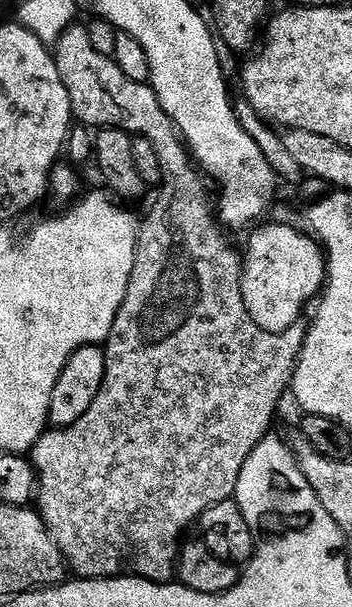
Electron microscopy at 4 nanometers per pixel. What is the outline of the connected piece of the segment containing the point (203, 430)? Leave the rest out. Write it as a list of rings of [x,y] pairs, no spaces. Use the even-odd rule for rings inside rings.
[[[81,25],[66,29],[61,40],[55,44],[55,58],[59,77],[63,85],[67,85],[67,93],[71,97],[73,113],[78,124],[89,129],[118,127],[121,131],[127,131],[130,135],[146,139],[151,141],[151,145],[155,145],[155,153],[162,167],[159,187],[161,192],[158,193],[149,216],[146,219],[142,218],[139,223],[137,252],[135,265],[131,269],[131,281],[127,285],[123,305],[115,317],[113,328],[103,347],[105,376],[103,385],[99,389],[99,397],[91,401],[91,409],[87,409],[87,413],[83,413],[83,417],[79,417],[75,425],[46,430],[31,452],[31,462],[37,477],[35,507],[45,523],[45,530],[55,541],[55,545],[59,545],[66,564],[71,568],[74,576],[82,579],[115,579],[119,575],[136,575],[138,579],[149,579],[153,583],[167,583],[174,578],[179,567],[179,552],[183,547],[181,534],[192,523],[194,526],[207,508],[236,496],[239,473],[247,457],[251,457],[253,450],[260,445],[262,439],[266,438],[268,431],[265,430],[272,425],[273,414],[276,413],[281,398],[290,390],[293,370],[297,367],[297,358],[301,355],[303,335],[297,329],[286,331],[284,335],[268,335],[263,333],[263,329],[259,329],[259,325],[255,325],[255,321],[247,313],[247,305],[243,305],[241,292],[242,260],[238,252],[236,255],[227,245],[226,239],[221,236],[222,228],[215,218],[215,207],[211,199],[209,203],[209,191],[205,188],[206,176],[191,162],[191,156],[177,133],[177,126],[159,105],[159,97],[152,86],[149,83],[131,81],[123,74],[123,69],[119,69],[114,59],[95,53],[95,49],[91,49],[91,41],[87,37],[85,27]],[[265,351],[273,351],[273,359],[269,359]]]

